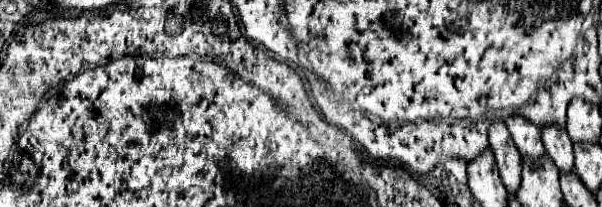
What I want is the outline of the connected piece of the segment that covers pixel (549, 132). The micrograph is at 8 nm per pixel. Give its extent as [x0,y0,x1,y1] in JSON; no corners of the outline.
[541,124,573,172]

